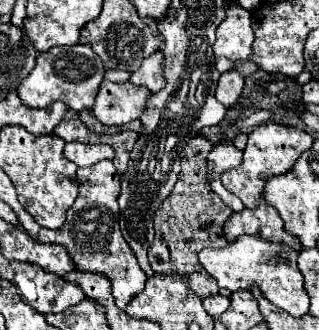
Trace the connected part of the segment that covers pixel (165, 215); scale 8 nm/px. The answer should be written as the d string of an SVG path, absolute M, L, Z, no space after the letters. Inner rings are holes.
M194 135L192 141L182 149L180 177L170 197L166 197L166 201L162 201L162 205L154 213L156 237L148 249L148 259L156 273L162 273L162 275L178 273L180 277L186 277L190 283L190 289L194 289L194 293L198 293L198 297L202 299L216 295L218 285L196 259L196 253L204 247L228 245L226 237L222 237L222 225L232 215L232 209L224 205L224 201L210 189L210 183L206 179L206 173L208 173L206 157L212 147L214 145L210 145L206 137ZM200 243L204 243L204 247L200 247Z

